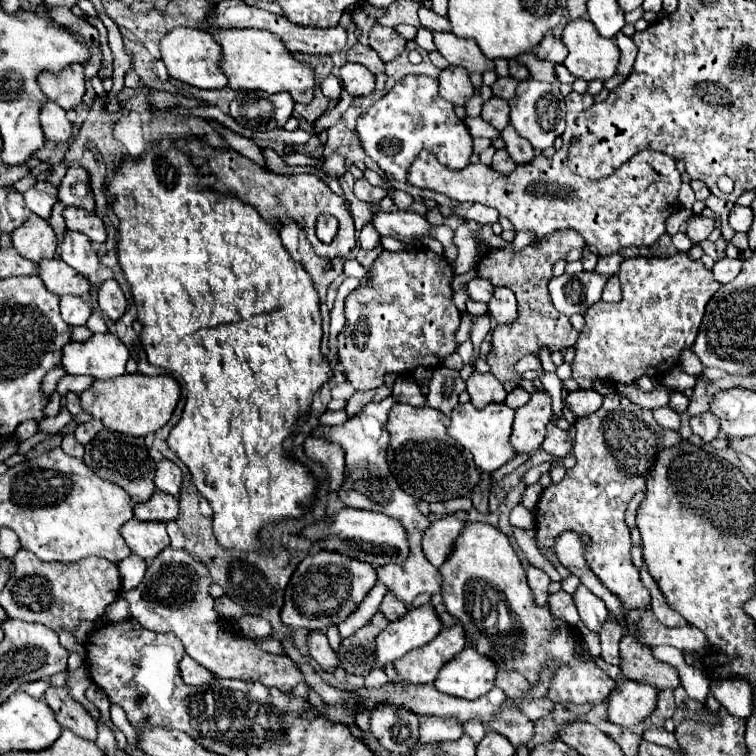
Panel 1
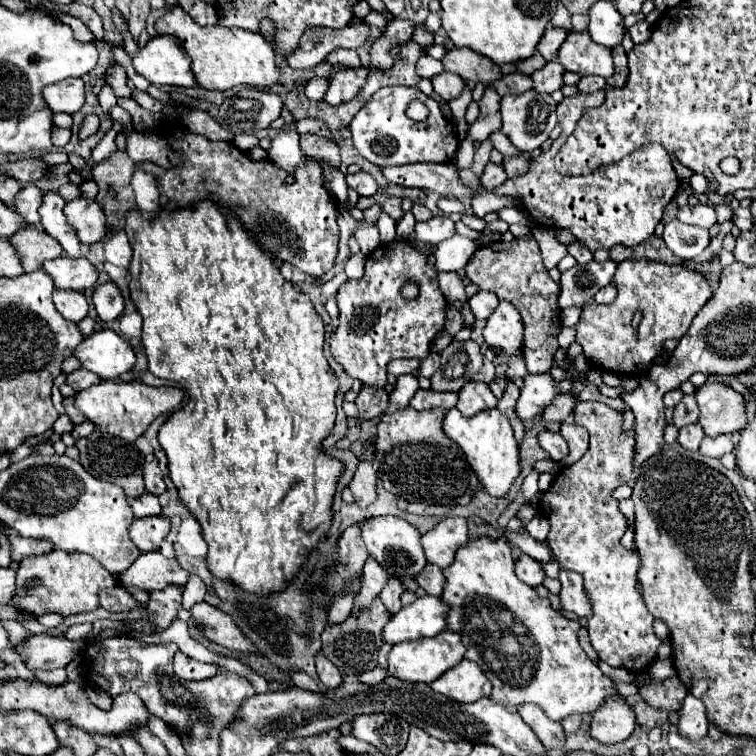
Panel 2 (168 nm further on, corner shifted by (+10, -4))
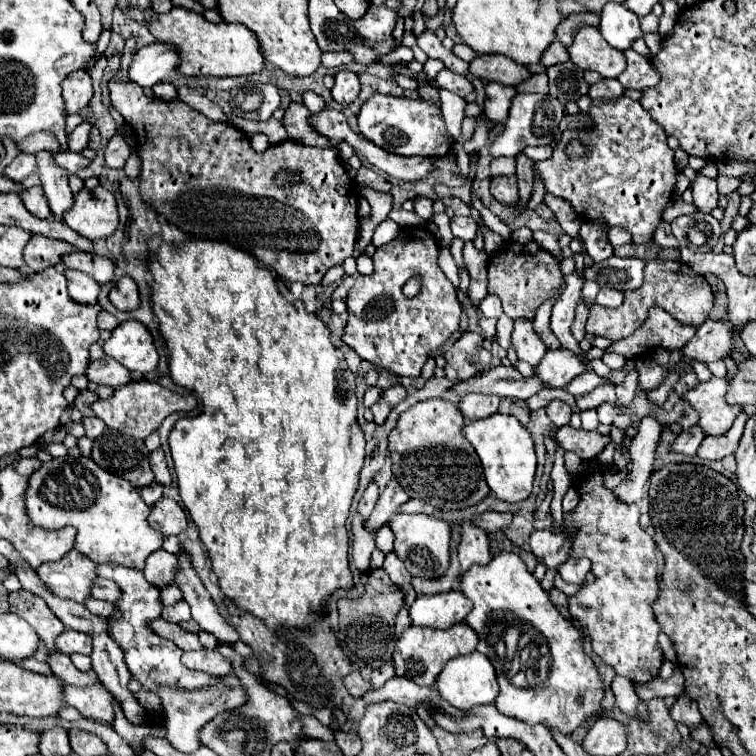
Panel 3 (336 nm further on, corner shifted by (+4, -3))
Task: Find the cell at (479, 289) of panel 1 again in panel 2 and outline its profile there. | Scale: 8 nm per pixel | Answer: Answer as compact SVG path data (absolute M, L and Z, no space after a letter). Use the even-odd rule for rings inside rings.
M479 290L469 298L469 306L475 314L477 320L487 320L493 312L493 306L497 306L497 296L493 292L483 292Z

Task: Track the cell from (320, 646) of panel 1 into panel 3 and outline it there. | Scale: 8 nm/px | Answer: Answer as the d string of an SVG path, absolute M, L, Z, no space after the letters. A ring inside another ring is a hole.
M353 671L351 675L347 675L345 687L349 689L349 693L351 693L353 697L363 697L363 695L371 689L371 685L365 681L365 677L361 675L361 671Z

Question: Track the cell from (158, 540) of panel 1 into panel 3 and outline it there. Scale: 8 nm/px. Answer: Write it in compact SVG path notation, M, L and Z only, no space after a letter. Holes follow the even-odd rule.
M161 497L149 513L149 525L157 527L165 537L177 535L187 527L187 515L183 507L171 497Z

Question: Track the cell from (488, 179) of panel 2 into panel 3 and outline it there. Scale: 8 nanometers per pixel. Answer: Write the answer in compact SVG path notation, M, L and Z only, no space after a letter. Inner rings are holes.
M493 177L491 179L491 195L503 203L505 207L517 207L519 203L519 193L517 193L517 177Z

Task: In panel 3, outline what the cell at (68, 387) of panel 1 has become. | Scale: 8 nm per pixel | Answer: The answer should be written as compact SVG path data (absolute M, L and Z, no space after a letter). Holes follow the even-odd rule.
M113 357L91 361L85 375L89 381L93 381L97 385L111 385L115 389L131 381L131 371L127 367L123 367L119 361L115 361Z

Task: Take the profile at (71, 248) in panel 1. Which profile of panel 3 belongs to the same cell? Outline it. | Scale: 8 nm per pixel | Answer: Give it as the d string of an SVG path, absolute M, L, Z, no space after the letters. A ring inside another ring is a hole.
M39 151L37 153L37 167L39 167L41 185L43 185L45 195L49 199L49 207L57 219L63 219L65 211L71 209L71 195L73 193L67 183L69 173L63 167L59 167L53 161L53 157L55 157L55 153L51 153L51 151Z

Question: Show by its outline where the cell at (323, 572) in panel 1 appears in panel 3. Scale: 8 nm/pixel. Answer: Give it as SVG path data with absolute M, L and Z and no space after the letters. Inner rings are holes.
M391 479L375 505L371 519L367 521L367 531L375 533L383 523L387 523L399 511L401 503L405 503L407 499L409 499L409 495L405 493L405 489L397 483L397 479Z

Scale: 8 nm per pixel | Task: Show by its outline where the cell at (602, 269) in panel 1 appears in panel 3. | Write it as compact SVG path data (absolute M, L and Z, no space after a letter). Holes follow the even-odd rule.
M611 227L611 229L609 229L609 243L611 243L613 247L631 243L631 233L625 231L623 227Z

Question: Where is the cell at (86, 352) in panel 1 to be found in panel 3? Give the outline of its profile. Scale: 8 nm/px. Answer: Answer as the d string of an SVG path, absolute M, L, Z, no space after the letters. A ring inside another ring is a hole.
M137 319L123 321L111 339L103 345L105 353L115 357L119 363L129 367L129 371L151 373L159 363L159 353L155 341L145 323Z

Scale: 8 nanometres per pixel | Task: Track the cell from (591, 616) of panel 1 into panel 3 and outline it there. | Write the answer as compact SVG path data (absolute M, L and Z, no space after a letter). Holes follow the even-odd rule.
M569 557L563 563L563 567L559 567L559 575L567 583L583 583L587 573L589 573L589 559L573 559L573 557Z

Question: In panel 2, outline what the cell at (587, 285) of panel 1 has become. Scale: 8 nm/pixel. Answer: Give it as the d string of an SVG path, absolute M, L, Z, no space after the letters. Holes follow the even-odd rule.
M607 260L603 264L589 262L583 266L573 266L571 270L561 274L559 280L559 298L557 304L561 310L569 306L585 306L593 300L595 292L599 292L605 284L611 284L613 272L617 264L613 260Z

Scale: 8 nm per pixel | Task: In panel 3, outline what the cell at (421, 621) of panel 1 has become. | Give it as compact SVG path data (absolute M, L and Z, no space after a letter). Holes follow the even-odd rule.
M445 591L437 595L421 595L409 607L413 625L447 629L461 623L473 609L473 603L461 591Z

